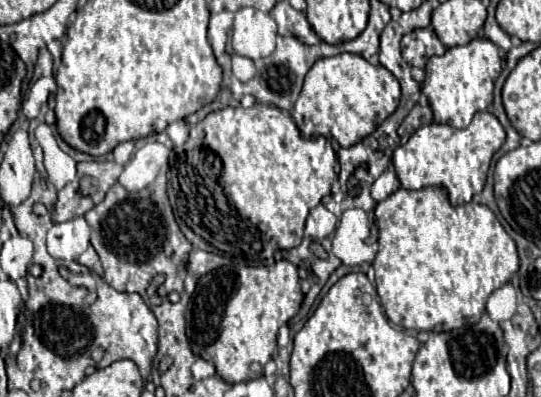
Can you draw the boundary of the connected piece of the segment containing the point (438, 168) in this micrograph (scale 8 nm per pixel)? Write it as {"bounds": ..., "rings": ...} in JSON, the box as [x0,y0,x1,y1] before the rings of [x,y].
{"bounds":[393,111,505,205],"rings":[[[489,111],[475,113],[473,121],[465,129],[453,129],[451,125],[431,123],[417,129],[409,141],[395,149],[393,167],[403,189],[443,187],[451,205],[465,205],[473,196],[482,192],[489,171],[491,157],[505,141],[505,129],[497,117]]]}

